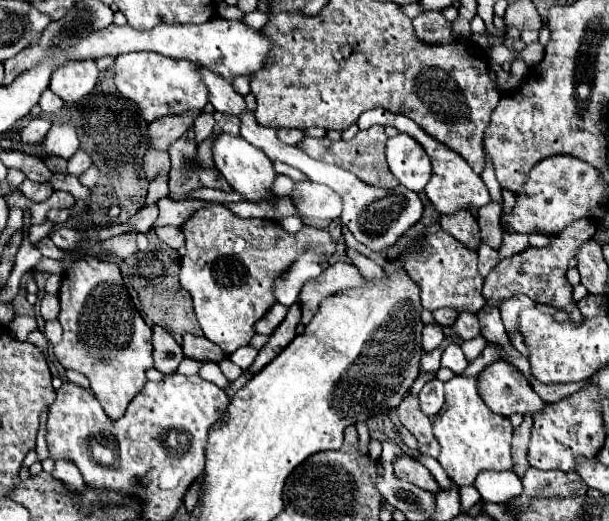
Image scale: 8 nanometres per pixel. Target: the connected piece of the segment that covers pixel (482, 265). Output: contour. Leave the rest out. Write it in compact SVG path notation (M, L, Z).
M481 243L479 249L477 249L477 254L479 273L483 273L483 277L487 277L489 271L499 263L499 251L495 251L489 245Z

